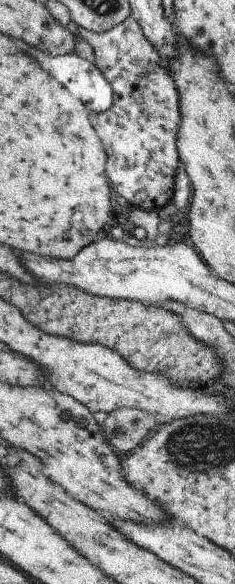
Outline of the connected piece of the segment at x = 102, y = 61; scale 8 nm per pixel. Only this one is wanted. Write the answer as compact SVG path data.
M133 17L118 24L112 30L96 34L86 29L78 30L80 38L85 39L94 49L94 64L106 78L113 92L113 102L106 112L92 112L90 120L98 138L103 143L107 162L106 177L116 193L125 198L132 208L148 212L159 212L173 201L175 175L180 164L178 146L178 130L182 122L180 94L176 89L174 78L167 65L158 56L158 52L144 37L142 28Z

